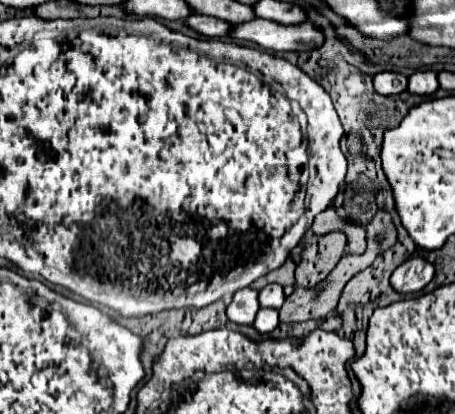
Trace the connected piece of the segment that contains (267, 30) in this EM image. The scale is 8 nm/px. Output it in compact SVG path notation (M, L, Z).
M255 18L247 24L237 24L231 30L231 36L239 40L251 40L257 46L273 52L289 52L289 50L309 52L325 42L323 30L309 20L295 26L285 26L273 20Z

